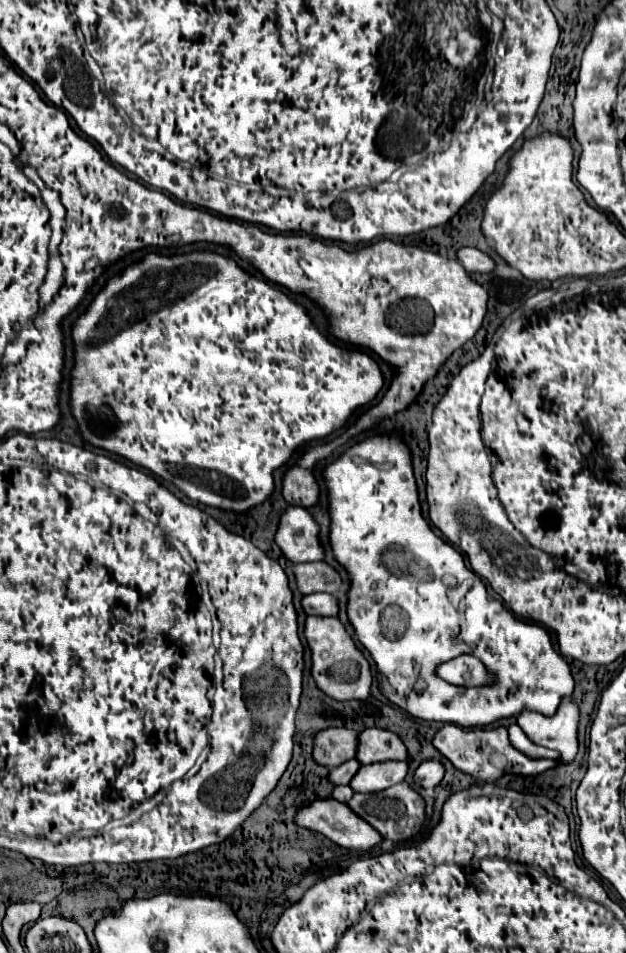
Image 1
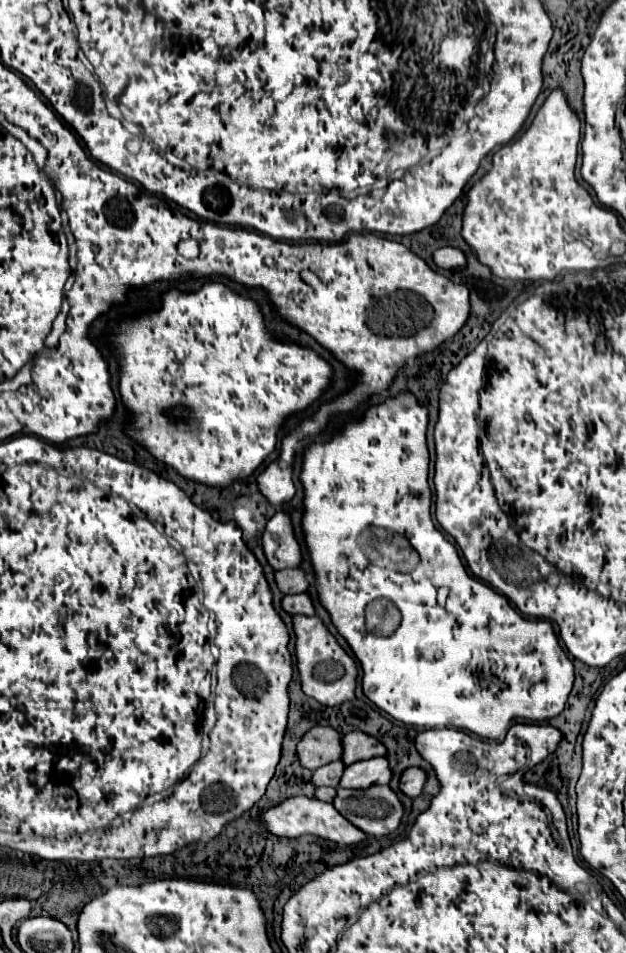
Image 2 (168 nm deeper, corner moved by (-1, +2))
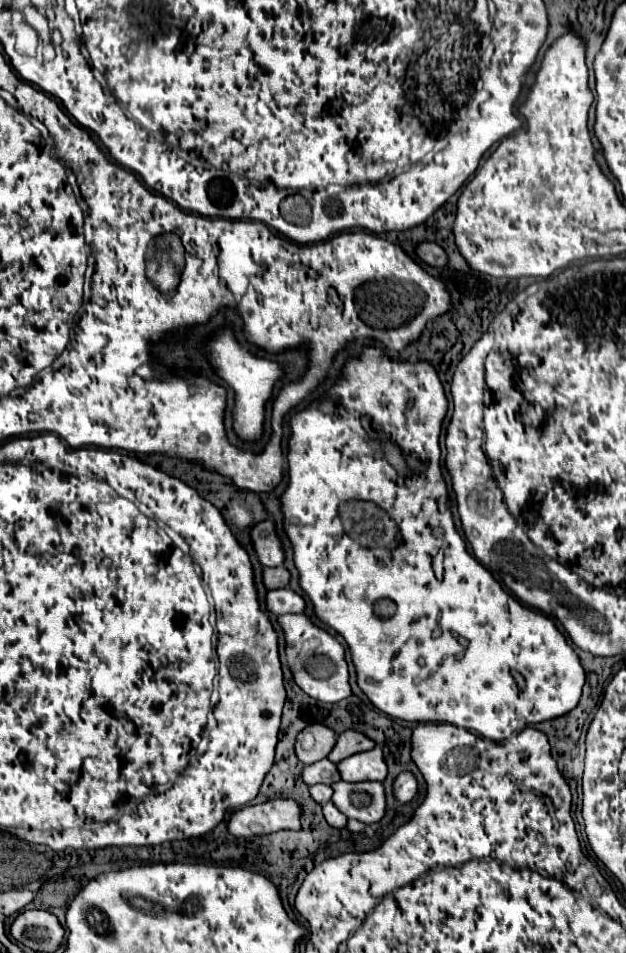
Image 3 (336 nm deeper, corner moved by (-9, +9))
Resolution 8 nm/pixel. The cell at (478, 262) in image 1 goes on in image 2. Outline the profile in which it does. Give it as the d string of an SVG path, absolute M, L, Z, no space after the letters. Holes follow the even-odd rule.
M443 247L443 249L437 249L433 253L433 259L435 263L441 267L441 269L465 269L467 265L467 257L461 249L457 247Z

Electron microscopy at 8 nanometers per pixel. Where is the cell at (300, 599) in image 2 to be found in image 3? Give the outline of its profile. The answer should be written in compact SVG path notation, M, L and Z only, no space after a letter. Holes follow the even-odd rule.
M269 590L265 594L265 606L271 614L301 614L305 610L305 602L299 594L291 590Z

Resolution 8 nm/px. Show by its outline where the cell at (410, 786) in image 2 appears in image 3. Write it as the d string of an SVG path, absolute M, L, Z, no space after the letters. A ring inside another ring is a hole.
M401 772L393 782L393 796L397 802L405 804L417 794L417 780L411 772Z

